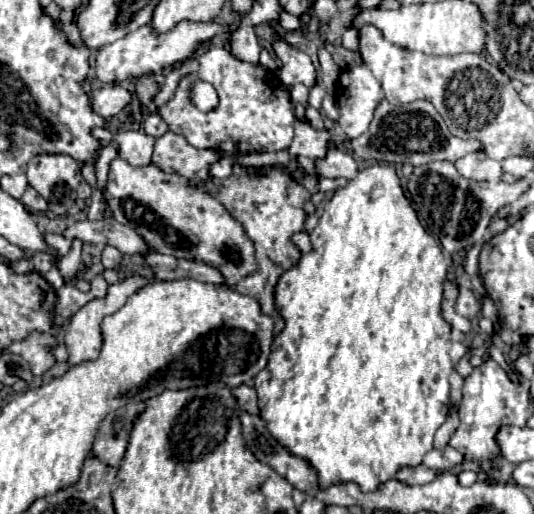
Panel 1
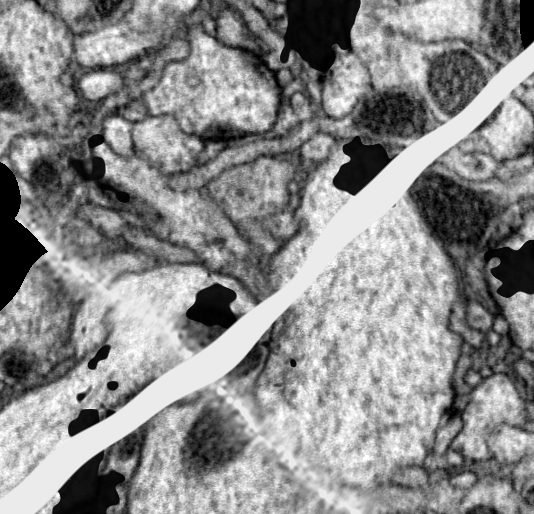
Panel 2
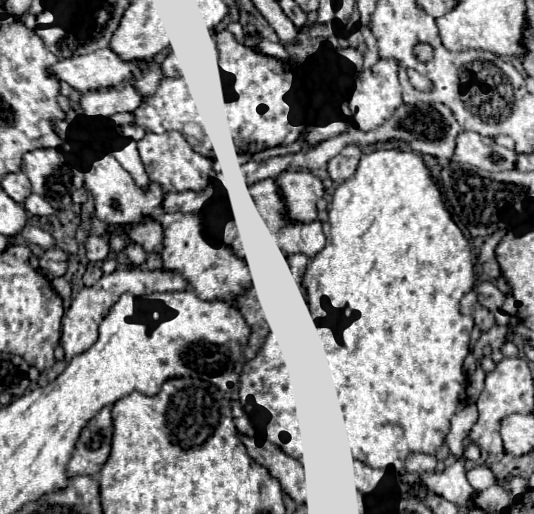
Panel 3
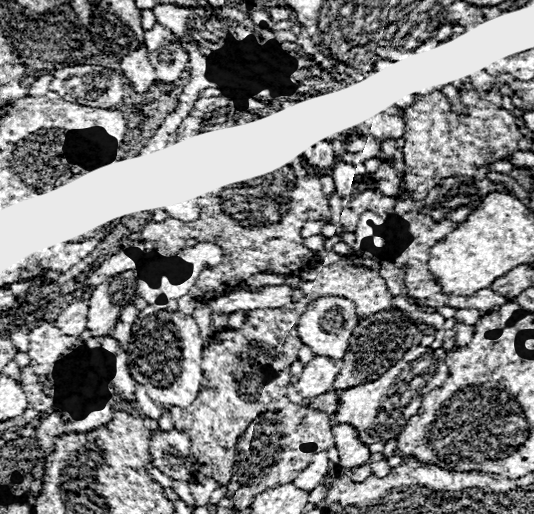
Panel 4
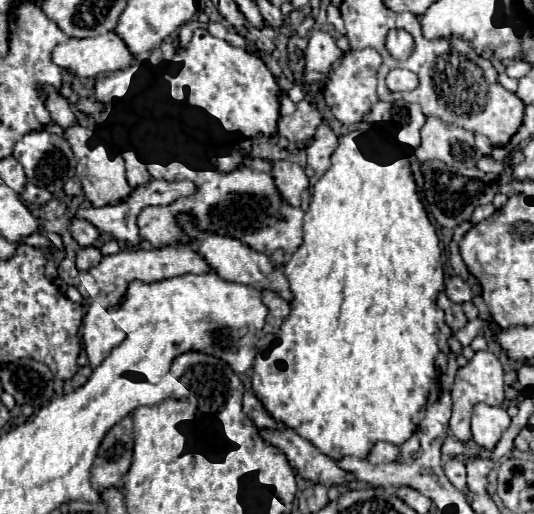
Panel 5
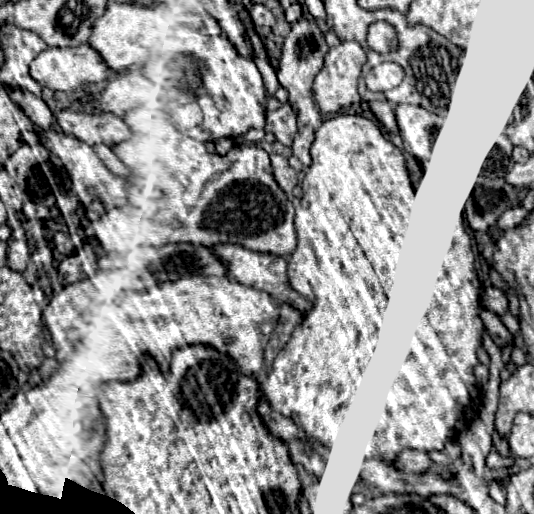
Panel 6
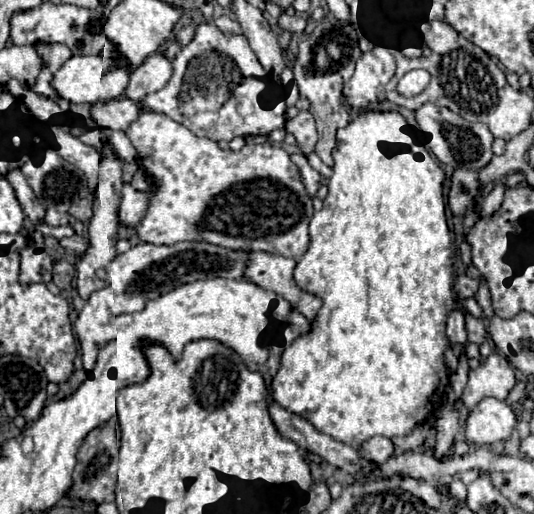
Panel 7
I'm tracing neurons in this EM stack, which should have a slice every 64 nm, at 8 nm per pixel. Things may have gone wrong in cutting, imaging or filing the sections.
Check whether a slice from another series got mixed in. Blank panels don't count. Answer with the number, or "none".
4

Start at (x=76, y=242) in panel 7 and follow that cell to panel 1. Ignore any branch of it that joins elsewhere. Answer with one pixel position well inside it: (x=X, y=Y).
(x=111, y=259)

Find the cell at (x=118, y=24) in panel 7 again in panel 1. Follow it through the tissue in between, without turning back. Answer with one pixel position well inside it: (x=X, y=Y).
(x=202, y=0)

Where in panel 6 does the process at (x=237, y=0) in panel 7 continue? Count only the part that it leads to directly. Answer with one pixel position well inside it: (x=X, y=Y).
(x=219, y=7)

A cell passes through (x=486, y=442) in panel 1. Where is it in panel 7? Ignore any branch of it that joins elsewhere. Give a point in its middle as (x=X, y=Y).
(x=495, y=379)

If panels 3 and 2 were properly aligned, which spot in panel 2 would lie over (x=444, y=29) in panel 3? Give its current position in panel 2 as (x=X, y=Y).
(x=417, y=19)

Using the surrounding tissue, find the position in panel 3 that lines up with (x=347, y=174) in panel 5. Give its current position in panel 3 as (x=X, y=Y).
(x=369, y=181)

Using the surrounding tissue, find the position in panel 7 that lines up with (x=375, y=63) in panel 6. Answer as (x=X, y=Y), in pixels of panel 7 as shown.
(x=404, y=69)

